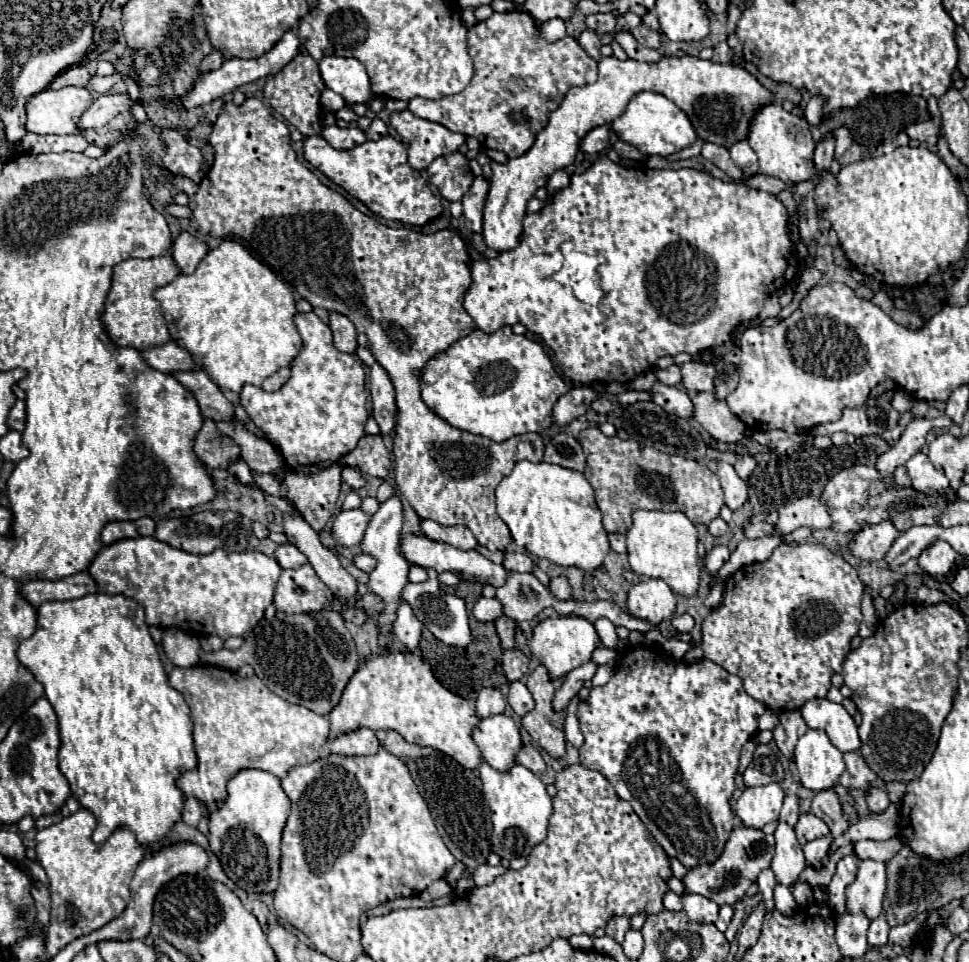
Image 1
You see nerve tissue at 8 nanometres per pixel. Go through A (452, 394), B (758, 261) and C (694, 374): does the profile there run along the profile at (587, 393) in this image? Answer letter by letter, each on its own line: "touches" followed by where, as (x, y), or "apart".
A: touches (555, 403)
B: touches (581, 384)
C: apart

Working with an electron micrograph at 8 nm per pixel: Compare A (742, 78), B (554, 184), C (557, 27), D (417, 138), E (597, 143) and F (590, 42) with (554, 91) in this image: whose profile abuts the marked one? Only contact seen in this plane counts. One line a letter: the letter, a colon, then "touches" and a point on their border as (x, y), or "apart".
A: touches (554, 110)
B: apart
C: touches (547, 39)
D: touches (436, 123)
E: apart
F: touches (586, 52)

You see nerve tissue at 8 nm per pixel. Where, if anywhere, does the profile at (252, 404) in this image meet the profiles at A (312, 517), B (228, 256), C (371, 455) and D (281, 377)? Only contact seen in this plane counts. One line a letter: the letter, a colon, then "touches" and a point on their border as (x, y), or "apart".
A: touches (312, 474)
B: touches (300, 337)
C: touches (352, 450)
D: touches (281, 385)

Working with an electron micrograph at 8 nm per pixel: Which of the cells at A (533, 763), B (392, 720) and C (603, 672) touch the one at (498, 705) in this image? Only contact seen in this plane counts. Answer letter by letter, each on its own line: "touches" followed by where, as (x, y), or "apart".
A: apart
B: touches (475, 711)
C: apart

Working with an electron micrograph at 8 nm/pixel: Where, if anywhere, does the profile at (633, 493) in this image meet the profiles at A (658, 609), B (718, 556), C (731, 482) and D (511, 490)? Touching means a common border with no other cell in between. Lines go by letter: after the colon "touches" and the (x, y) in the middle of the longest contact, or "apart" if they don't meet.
A: apart
B: apart
C: touches (720, 487)
D: touches (595, 502)

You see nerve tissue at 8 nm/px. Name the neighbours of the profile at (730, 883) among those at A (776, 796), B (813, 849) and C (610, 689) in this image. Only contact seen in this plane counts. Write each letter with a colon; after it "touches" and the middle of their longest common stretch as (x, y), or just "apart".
A: touches (750, 827)
B: apart
C: touches (718, 856)

